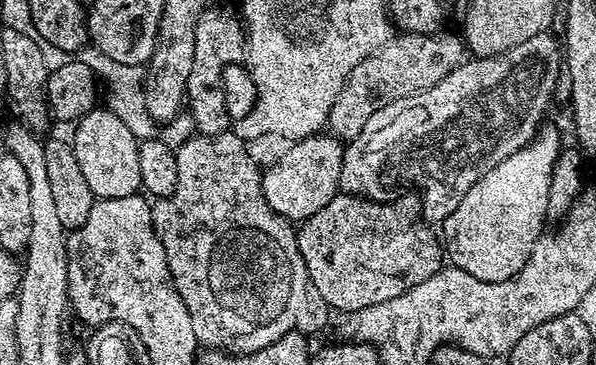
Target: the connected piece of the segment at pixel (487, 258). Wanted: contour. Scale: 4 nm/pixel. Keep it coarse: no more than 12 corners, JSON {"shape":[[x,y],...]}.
{"shape":[[545,126],[447,221],[452,267],[503,282],[546,227],[562,151]]}

